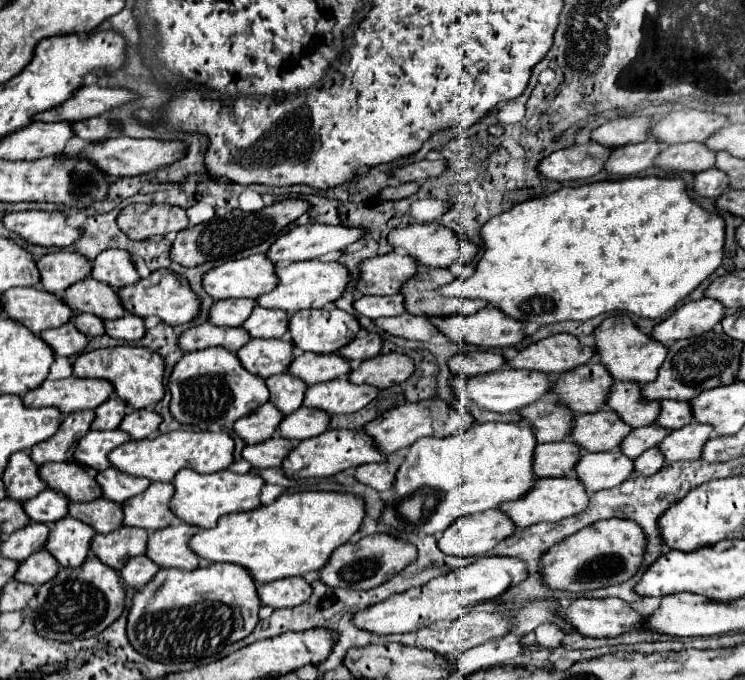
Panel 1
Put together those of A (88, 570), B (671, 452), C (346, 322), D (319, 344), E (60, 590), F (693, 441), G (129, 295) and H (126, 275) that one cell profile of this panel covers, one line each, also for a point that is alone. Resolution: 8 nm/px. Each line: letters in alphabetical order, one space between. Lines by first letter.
A E
B F
C D
G
H

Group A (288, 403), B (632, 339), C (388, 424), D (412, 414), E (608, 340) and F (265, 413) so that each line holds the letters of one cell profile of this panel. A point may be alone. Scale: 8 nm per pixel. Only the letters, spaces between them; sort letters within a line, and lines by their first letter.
A
B E
C D
F

